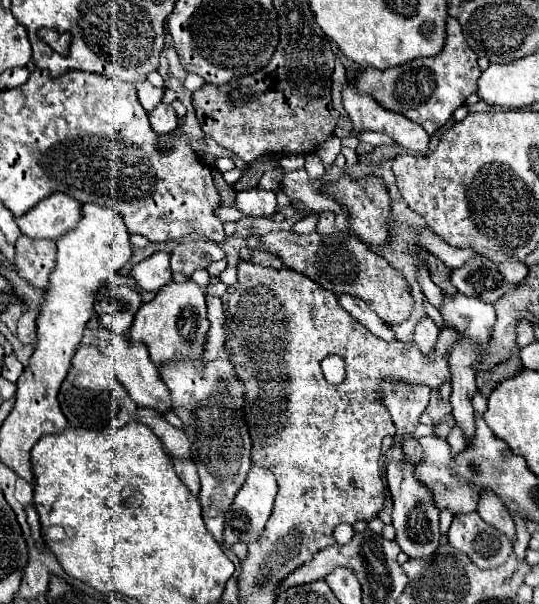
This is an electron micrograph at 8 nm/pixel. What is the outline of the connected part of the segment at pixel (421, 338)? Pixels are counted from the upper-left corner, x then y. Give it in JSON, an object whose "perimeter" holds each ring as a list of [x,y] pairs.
{"perimeter":[[[425,317],[415,327],[415,343],[421,353],[429,355],[431,349],[435,349],[435,341],[439,337],[439,327],[433,323],[433,319]]]}

